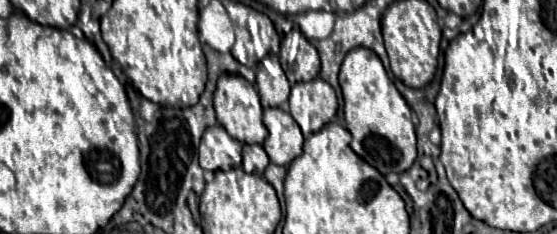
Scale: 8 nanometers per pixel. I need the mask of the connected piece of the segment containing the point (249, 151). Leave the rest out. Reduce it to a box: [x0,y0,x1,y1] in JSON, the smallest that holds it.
[243,145,269,175]

